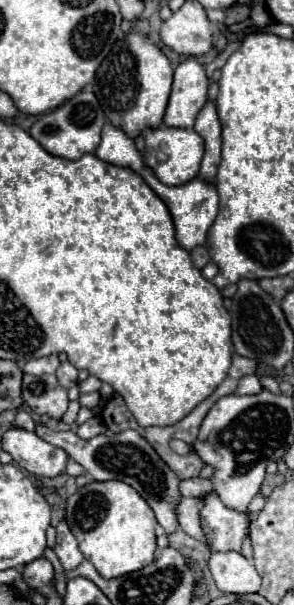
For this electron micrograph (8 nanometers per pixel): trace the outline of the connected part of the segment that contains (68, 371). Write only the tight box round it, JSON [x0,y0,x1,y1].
[57,362,77,388]

